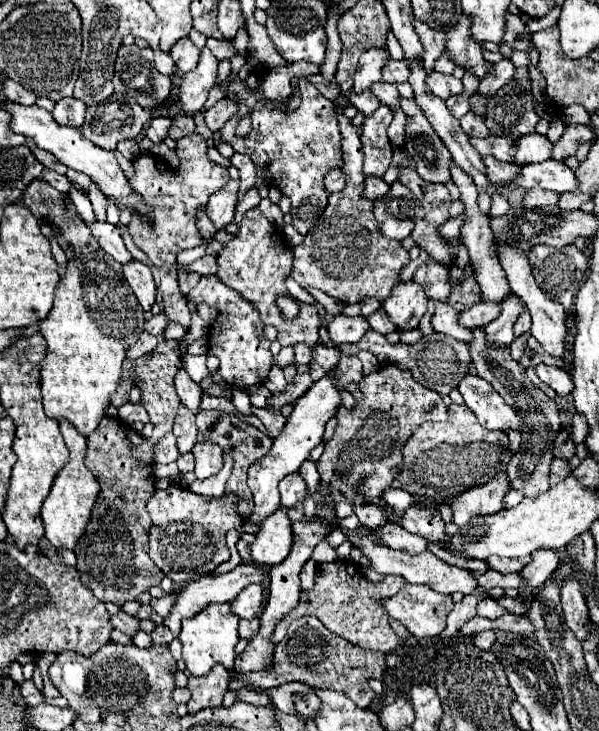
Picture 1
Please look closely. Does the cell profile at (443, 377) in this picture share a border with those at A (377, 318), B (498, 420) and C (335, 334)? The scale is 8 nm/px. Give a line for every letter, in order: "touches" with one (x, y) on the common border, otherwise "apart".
A: touches (377, 331)
B: touches (461, 380)
C: touches (354, 343)

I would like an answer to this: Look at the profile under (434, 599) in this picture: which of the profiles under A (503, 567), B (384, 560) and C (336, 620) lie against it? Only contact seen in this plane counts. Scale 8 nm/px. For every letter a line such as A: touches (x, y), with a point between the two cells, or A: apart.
A: apart
B: touches (429, 587)
C: touches (388, 597)

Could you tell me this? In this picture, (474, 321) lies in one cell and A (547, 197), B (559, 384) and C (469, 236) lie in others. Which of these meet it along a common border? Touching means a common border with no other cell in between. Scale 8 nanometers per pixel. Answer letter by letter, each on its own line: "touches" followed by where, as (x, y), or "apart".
A: apart
B: apart
C: touches (491, 302)

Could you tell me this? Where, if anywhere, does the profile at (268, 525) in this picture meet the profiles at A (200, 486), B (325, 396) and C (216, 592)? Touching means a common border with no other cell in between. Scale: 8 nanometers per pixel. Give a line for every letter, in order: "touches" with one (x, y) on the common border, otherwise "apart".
A: apart
B: touches (269, 515)
C: touches (258, 566)

